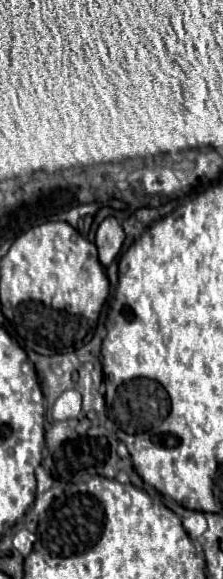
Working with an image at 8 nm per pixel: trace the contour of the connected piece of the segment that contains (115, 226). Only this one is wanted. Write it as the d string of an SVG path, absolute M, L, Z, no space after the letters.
M107 217L99 229L97 229L97 239L95 239L95 245L99 249L99 261L101 263L111 263L121 245L123 245L123 239L125 239L125 233L123 233L123 227L119 225L119 221L115 217Z

